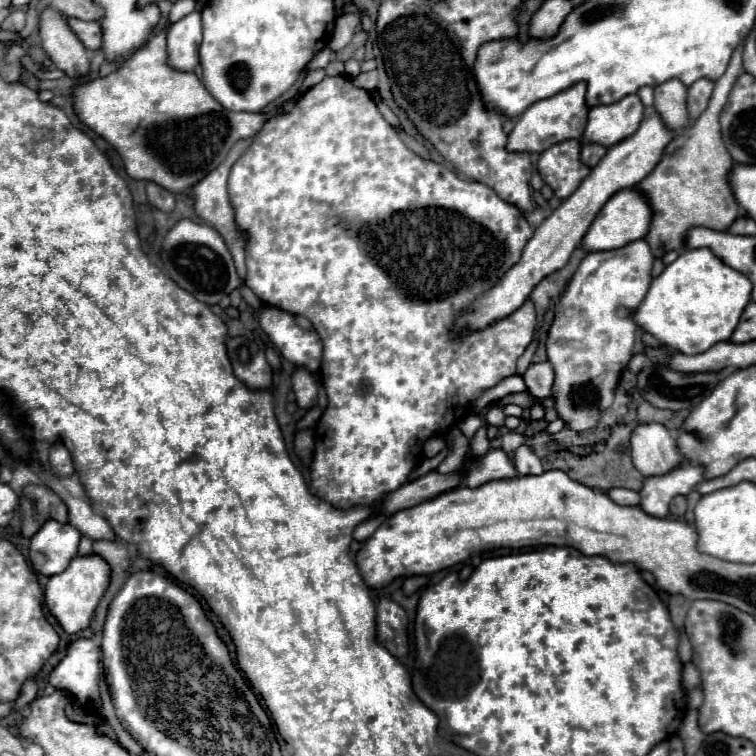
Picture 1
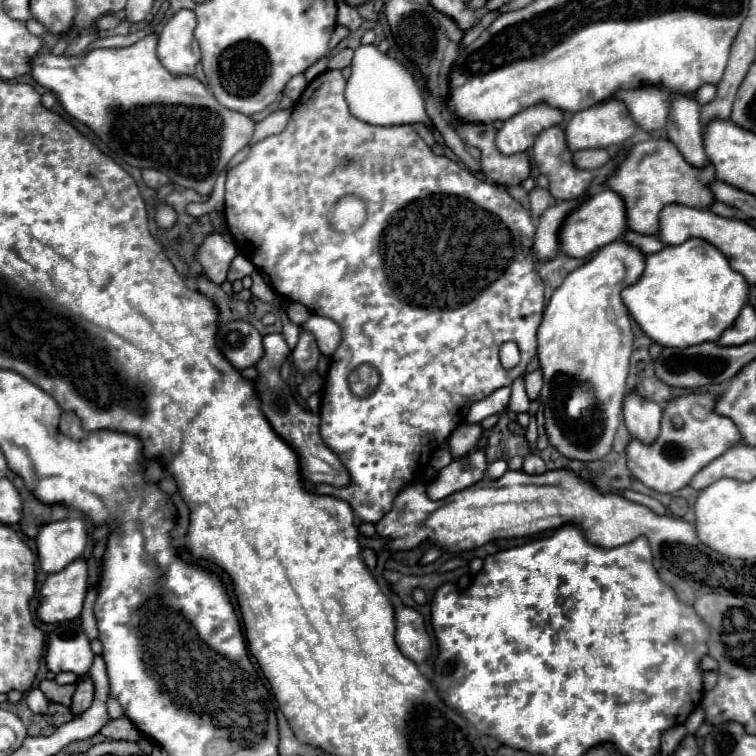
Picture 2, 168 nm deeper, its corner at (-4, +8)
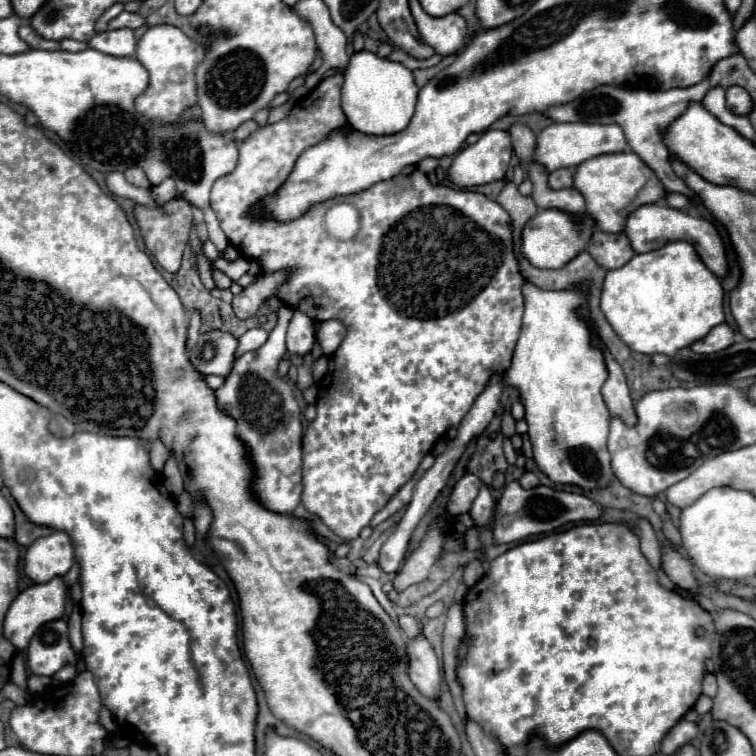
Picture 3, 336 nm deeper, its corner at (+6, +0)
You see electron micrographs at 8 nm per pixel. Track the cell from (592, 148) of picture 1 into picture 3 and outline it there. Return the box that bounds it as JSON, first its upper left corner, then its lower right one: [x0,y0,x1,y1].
[550,168,574,188]

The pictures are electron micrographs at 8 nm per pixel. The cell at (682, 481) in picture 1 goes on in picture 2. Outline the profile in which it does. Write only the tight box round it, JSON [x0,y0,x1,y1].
[626,392,742,494]

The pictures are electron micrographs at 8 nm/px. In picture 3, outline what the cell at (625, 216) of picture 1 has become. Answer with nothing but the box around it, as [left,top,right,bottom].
[522,212,594,268]

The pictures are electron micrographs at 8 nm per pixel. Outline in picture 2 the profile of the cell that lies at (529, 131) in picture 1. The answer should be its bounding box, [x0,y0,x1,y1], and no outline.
[496,104,562,156]

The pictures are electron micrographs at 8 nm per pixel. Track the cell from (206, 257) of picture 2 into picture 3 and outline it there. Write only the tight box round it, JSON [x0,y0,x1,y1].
[212,256,250,282]

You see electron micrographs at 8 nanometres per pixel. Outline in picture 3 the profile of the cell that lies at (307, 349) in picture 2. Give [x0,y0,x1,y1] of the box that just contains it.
[286,310,314,356]

